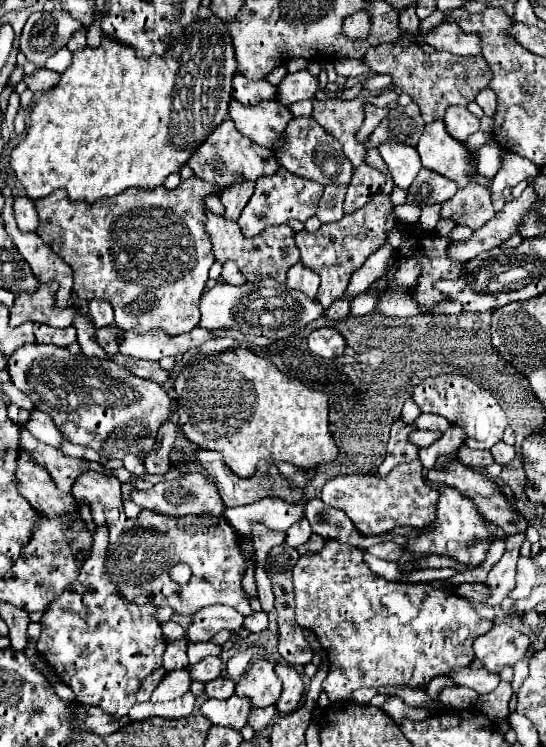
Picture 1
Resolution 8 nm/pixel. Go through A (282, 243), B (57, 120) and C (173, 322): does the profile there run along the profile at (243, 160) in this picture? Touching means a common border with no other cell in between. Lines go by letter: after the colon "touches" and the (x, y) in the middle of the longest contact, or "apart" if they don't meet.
A: apart
B: touches (205, 139)
C: touches (208, 181)

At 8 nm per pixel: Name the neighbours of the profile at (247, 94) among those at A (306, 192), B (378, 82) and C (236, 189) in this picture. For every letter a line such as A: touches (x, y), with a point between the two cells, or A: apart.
A: apart
B: apart
C: apart

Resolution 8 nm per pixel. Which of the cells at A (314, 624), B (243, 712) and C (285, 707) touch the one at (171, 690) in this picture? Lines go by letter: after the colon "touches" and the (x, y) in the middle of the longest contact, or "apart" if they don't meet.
A: apart
B: apart
C: apart

